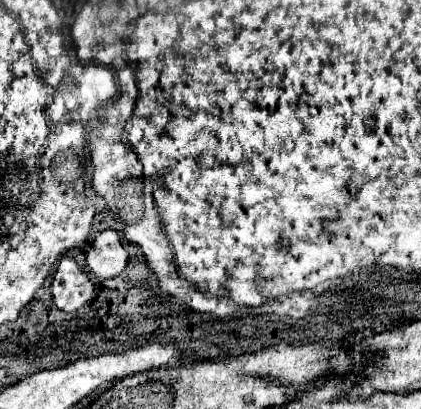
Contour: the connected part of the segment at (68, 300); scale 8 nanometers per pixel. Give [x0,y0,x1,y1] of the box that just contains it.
[51,257,95,313]

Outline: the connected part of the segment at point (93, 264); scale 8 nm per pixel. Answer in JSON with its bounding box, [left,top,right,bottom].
[87,229,129,279]

